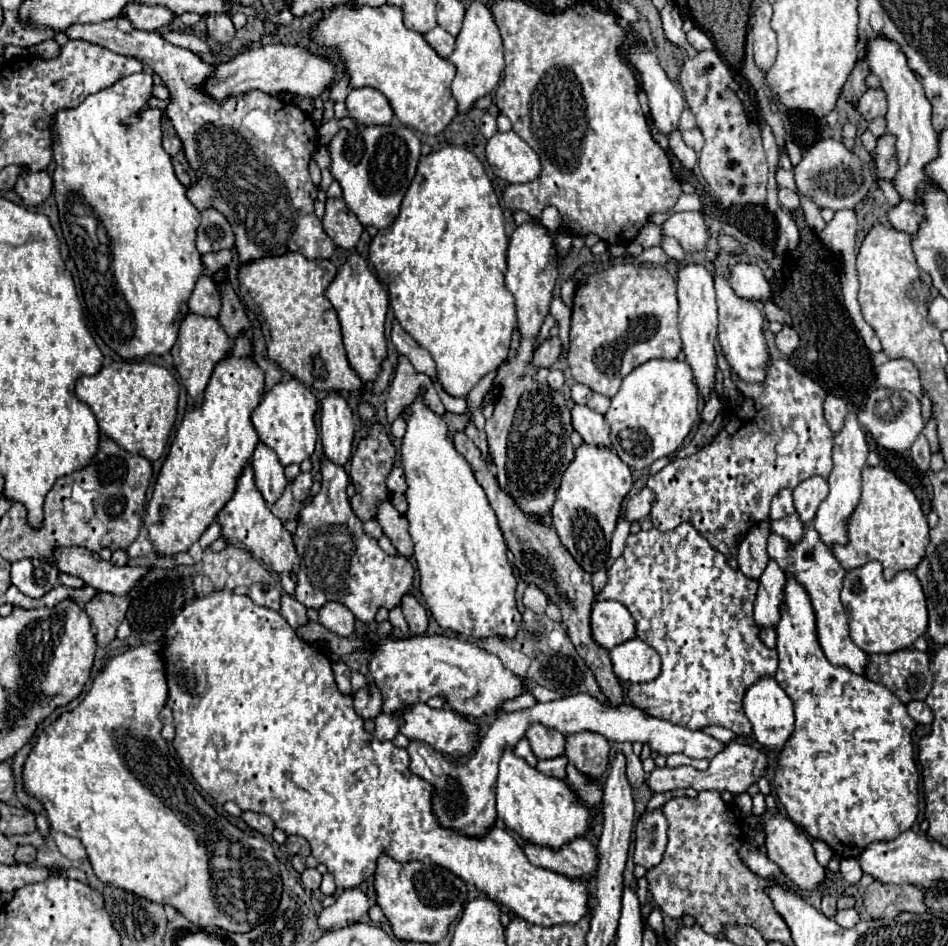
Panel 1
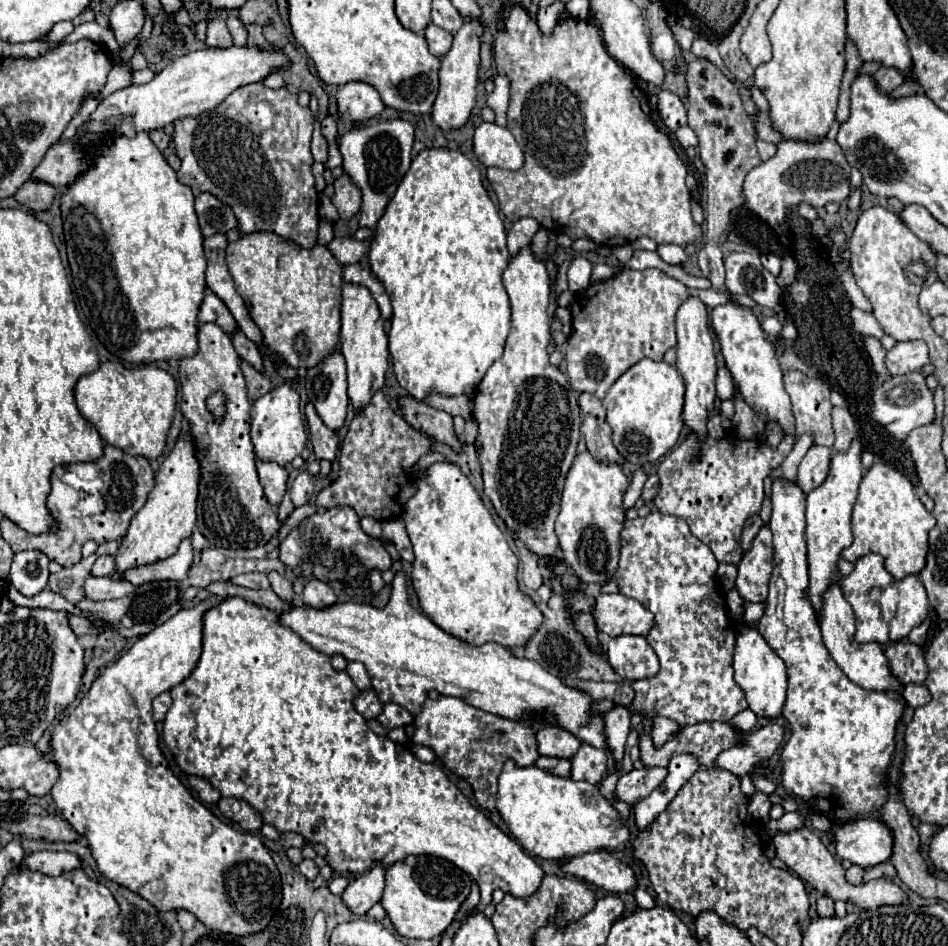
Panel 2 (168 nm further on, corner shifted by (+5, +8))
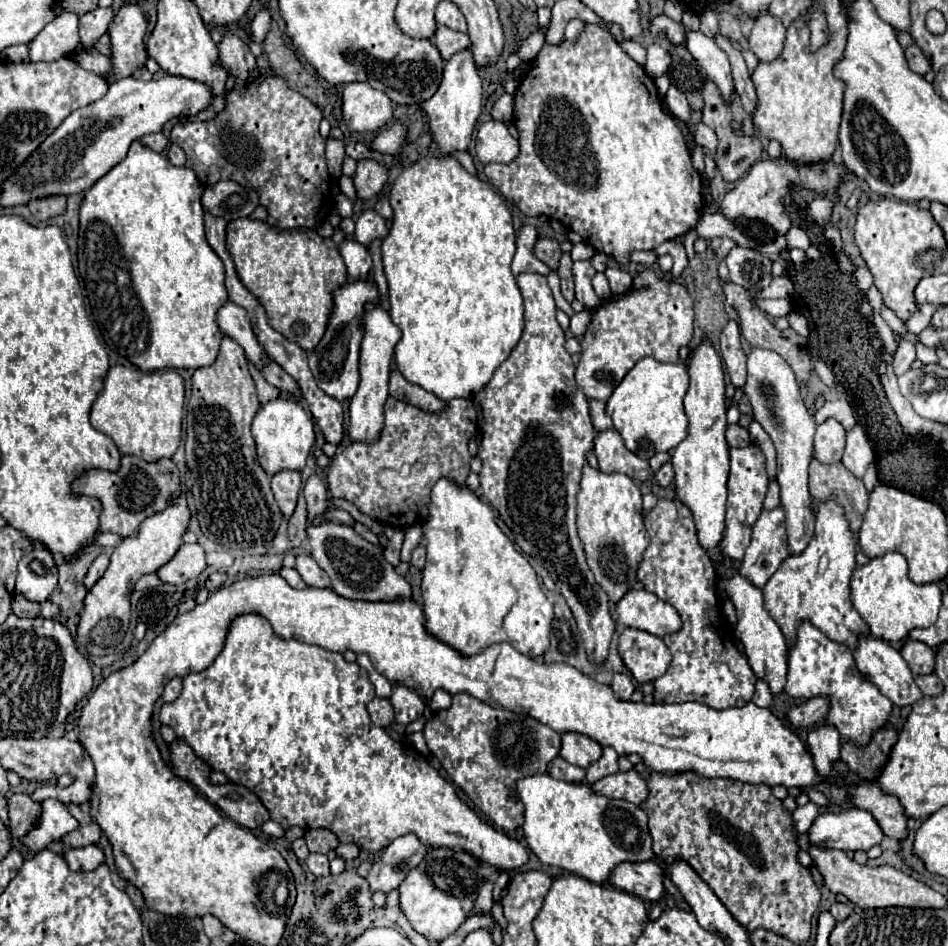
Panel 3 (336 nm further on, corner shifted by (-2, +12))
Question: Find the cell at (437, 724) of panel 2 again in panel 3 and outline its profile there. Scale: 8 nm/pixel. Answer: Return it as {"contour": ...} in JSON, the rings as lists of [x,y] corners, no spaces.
{"contour":[[[460,692],[452,698],[452,706],[446,710],[436,712],[424,726],[424,738],[430,748],[430,752],[440,760],[442,768],[448,772],[450,780],[456,782],[464,794],[500,828],[514,830],[522,824],[522,804],[510,800],[510,788],[516,780],[524,776],[532,776],[538,772],[546,772],[546,766],[552,758],[560,752],[560,734],[548,728],[546,724],[540,724],[538,720],[530,716],[518,716],[508,710],[492,708],[480,700],[476,700],[472,694]]]}

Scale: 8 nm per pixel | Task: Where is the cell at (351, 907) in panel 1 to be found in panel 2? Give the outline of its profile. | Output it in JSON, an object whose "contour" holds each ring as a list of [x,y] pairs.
{"contour":[[[377,864],[369,872],[357,876],[343,892],[343,900],[351,912],[363,916],[375,902],[381,900],[385,886],[385,866]]]}

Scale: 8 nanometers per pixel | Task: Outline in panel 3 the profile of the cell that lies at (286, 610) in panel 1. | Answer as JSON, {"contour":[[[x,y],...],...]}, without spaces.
{"contour":[[[280,568],[280,572],[278,572],[292,588],[304,588],[306,584],[304,584],[304,580],[300,578],[300,574],[294,570],[294,568]]]}

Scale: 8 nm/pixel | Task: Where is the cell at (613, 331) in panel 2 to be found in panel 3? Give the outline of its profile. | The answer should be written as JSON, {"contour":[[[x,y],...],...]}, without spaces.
{"contour":[[[644,268],[638,272],[628,288],[628,292],[608,298],[604,304],[592,310],[592,320],[588,324],[586,334],[580,340],[580,362],[576,366],[576,384],[588,398],[608,400],[614,388],[622,382],[626,372],[644,356],[652,356],[658,362],[678,362],[678,348],[688,346],[692,340],[692,312],[694,302],[686,290],[686,286],[678,280],[666,280],[658,276],[652,268]]]}

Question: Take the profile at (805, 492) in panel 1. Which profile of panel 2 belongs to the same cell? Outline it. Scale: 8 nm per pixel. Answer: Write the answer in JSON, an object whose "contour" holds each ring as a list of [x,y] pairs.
{"contour":[[[813,444],[805,458],[799,464],[797,484],[805,494],[809,494],[813,488],[823,484],[823,480],[829,474],[829,462],[831,462],[831,448]]]}

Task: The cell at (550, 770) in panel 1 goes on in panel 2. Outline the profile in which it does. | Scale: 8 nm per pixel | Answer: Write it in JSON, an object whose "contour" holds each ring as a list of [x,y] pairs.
{"contour":[[[541,756],[537,762],[535,762],[537,768],[549,772],[549,774],[555,774],[555,776],[563,776],[563,778],[569,778],[571,774],[571,762],[565,760],[565,758],[549,758],[549,756]]]}

